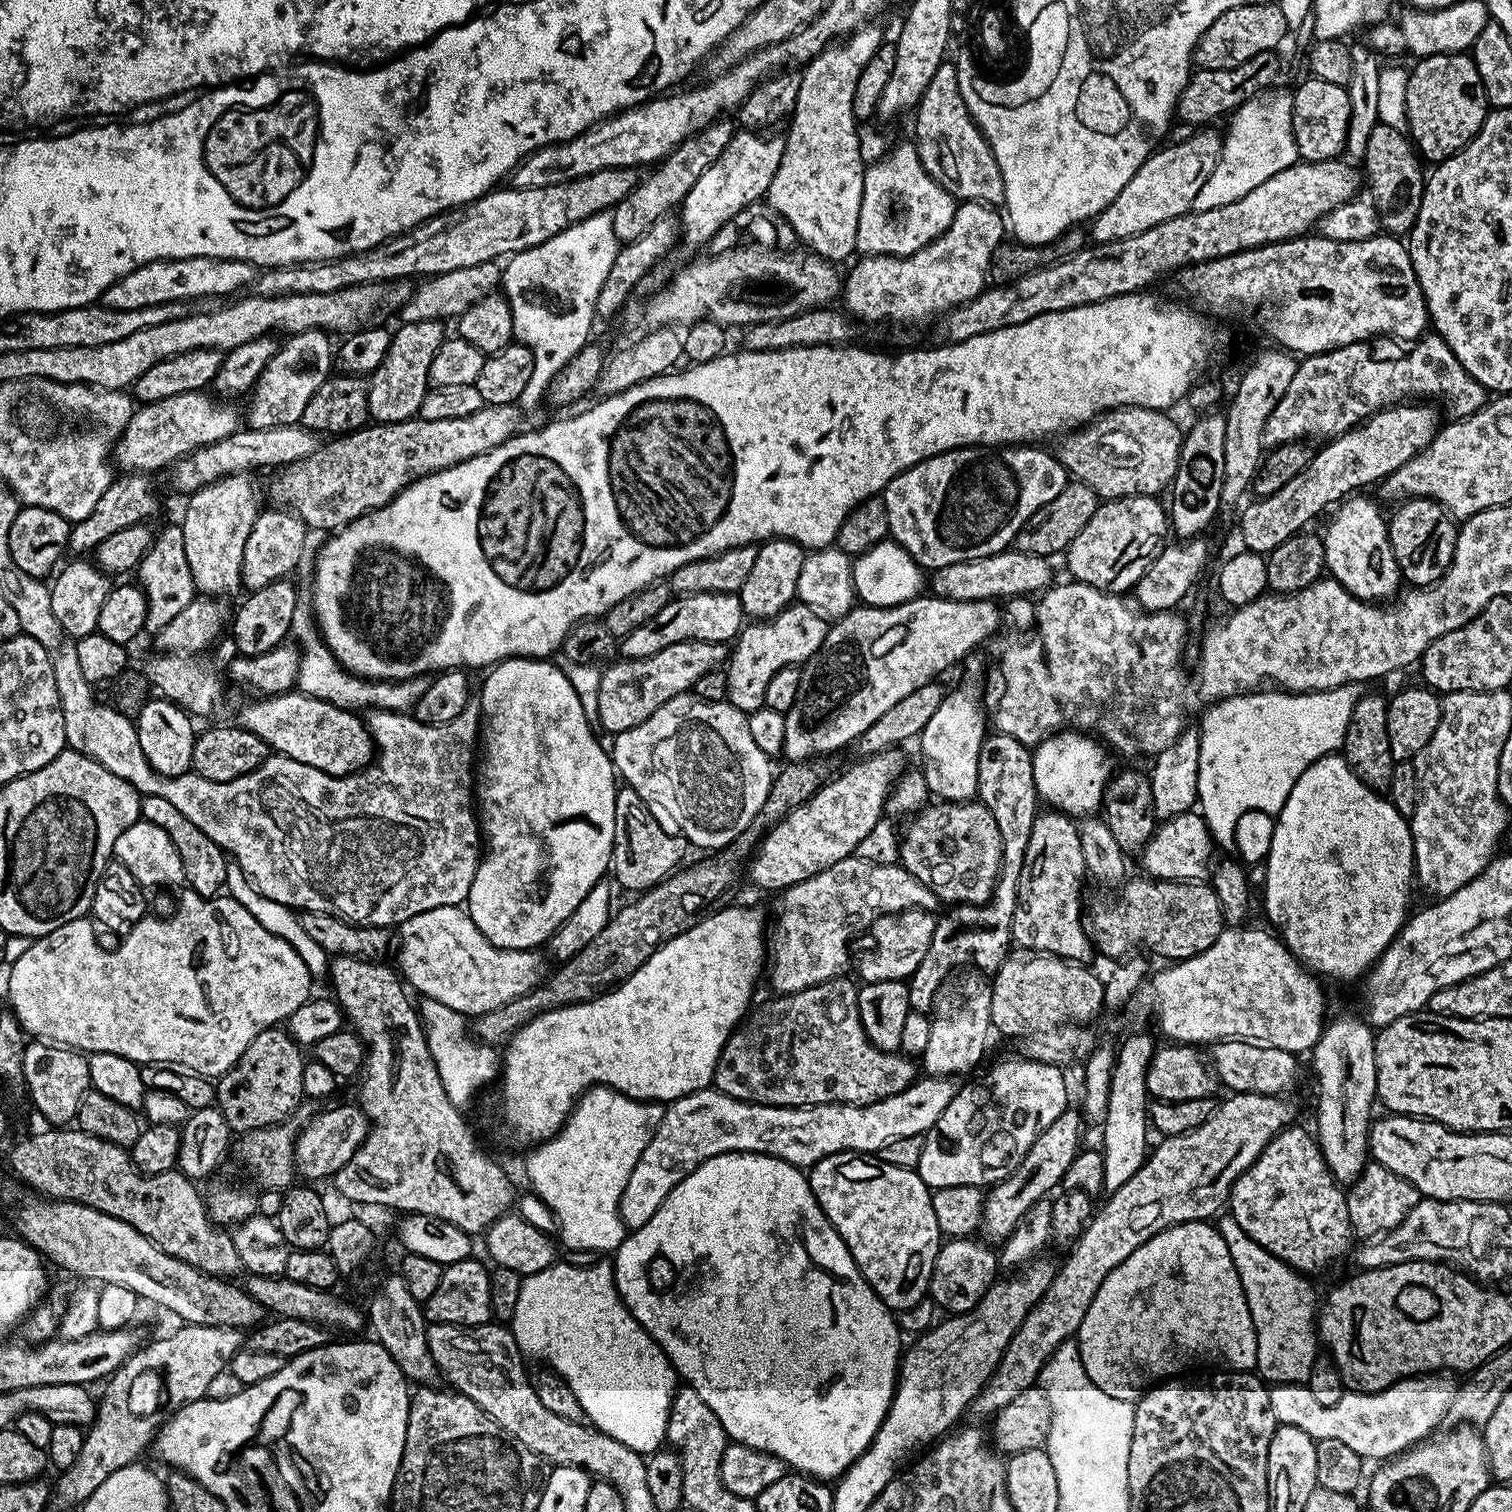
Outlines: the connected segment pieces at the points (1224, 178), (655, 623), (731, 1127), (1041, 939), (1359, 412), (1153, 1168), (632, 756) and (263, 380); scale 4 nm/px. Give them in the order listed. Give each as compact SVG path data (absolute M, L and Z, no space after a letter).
M1276 91L1247 100L1231 113L1227 121L1228 133L1225 131L1222 136L1220 160L1214 166L1210 178L1202 182L1198 198L1194 198L1192 206L1195 211L1214 210L1214 206L1238 202L1242 194L1250 194L1254 186L1262 186L1262 182L1278 174L1278 170L1286 170L1297 163L1296 143L1292 133L1292 92Z
M703 592L693 596L676 596L669 600L666 606L662 606L660 613L654 614L650 622L638 626L634 634L623 637L619 641L618 652L625 660L637 660L650 654L658 654L658 650L666 650L666 646L674 646L674 642L687 640L705 640L719 644L732 642L740 635L745 620L739 595Z
M925 1075L906 1090L873 1104L810 1104L807 1108L779 1108L730 1098L712 1086L700 1088L671 1101L665 1107L662 1122L656 1128L654 1138L650 1138L650 1146L642 1150L638 1166L630 1170L630 1182L626 1182L626 1190L622 1190L620 1199L620 1217L625 1229L646 1226L646 1222L654 1218L658 1206L666 1202L666 1194L670 1194L670 1190L674 1190L674 1186L678 1186L682 1178L686 1178L694 1169L702 1166L702 1162L727 1152L759 1152L762 1156L776 1156L787 1164L795 1164L801 1170L808 1170L823 1156L839 1152L876 1154L882 1146L886 1146L886 1142L894 1138L924 1136L934 1126L934 1122L942 1118L942 1110L950 1106L950 1102L956 1096L956 1090L957 1085L951 1079Z
M1055 810L1041 811L1034 830L1030 830L1030 843L1026 846L1022 874L1018 878L1012 923L1012 944L1020 947L1017 949L1060 956L1064 960L1091 961L1094 945L1086 927L1085 913L1084 916L1080 913L1085 872L1077 821Z
M1425 334L1411 346L1405 347L1408 348L1405 352L1399 347L1403 348L1395 339L1373 338L1350 346L1335 348L1317 356L1303 357L1296 365L1296 373L1290 382L1290 390L1282 394L1282 402L1278 402L1278 406L1274 406L1274 414L1266 418L1265 449L1308 438L1304 436L1335 438L1341 436L1343 432L1349 432L1351 428L1363 425L1368 417L1381 408L1395 406L1401 402L1412 402L1417 398L1428 398L1424 396L1433 396L1434 399L1441 400L1452 420L1461 420L1463 416L1474 414L1479 408L1484 407L1486 389L1477 380L1470 378L1470 374L1466 374L1462 362L1454 358L1454 350L1446 346L1442 337Z
M1238 1092L1227 1098L1229 1100L1218 1104L1212 1117L1206 1122L1202 1122L1202 1126L1191 1128L1186 1134L1161 1139L1159 1141L1161 1144L1157 1148L1155 1145L1151 1149L1150 1155L1138 1170L1138 1174L1134 1174L1134 1178L1130 1178L1130 1182L1126 1182L1126 1186L1111 1193L1107 1197L1108 1201L1101 1208L1099 1205L1098 1211L1092 1219L1085 1223L1084 1231L1080 1233L1080 1239L1065 1255L1069 1256L1065 1258L1064 1265L1055 1269L1046 1294L1042 1294L1042 1298L1030 1310L1030 1314L1026 1314L1026 1318L1022 1322L1022 1326L1018 1326L1014 1338L1010 1338L998 1366L990 1374L990 1378L985 1384L980 1387L979 1394L968 1405L966 1412L969 1417L972 1415L976 1419L973 1421L987 1421L995 1416L998 1410L1002 1410L1002 1406L1014 1402L1014 1398L1018 1398L1018 1394L1022 1394L1022 1390L1033 1387L1040 1379L1044 1363L1052 1357L1054 1350L1058 1350L1058 1346L1062 1346L1062 1342L1073 1339L1079 1333L1082 1318L1086 1318L1086 1310L1090 1310L1090 1302L1094 1302L1094 1294L1098 1294L1098 1286L1102 1286L1105 1278L1118 1265L1126 1262L1126 1258L1130 1258L1130 1254L1134 1254L1134 1250L1138 1250L1138 1246L1142 1246L1150 1238L1154 1238L1154 1234L1167 1228L1173 1228L1175 1224L1185 1224L1195 1220L1211 1221L1213 1219L1211 1216L1215 1217L1221 1211L1219 1208L1223 1209L1227 1205L1228 1196L1232 1193L1236 1179L1258 1159L1262 1150L1266 1150L1268 1143L1283 1128L1287 1128L1293 1123L1292 1104L1283 1095L1259 1096L1253 1092Z
M691 694L675 696L670 698L670 702L658 706L658 710L654 710L654 714L650 714L650 718L646 718L646 722L642 722L625 732L615 733L613 740L616 741L613 742L612 748L610 744L610 755L619 779L627 787L633 788L648 805L655 806L661 813L664 811L677 824L675 827L678 829L679 835L683 836L689 845L697 844L700 848L708 848L704 850L725 848L727 844L731 844L732 841L742 835L750 826L752 819L762 810L762 806L768 797L768 791L772 788L774 779L773 761L766 754L762 754L762 750L758 750L758 746L754 743L754 738L748 729L748 716L745 712L738 710L733 704L727 702L702 702L697 696Z
M315 328L309 332L298 332L287 337L288 340L279 345L270 358L270 362L256 382L254 391L251 393L252 401L248 404L248 416L246 412L246 424L248 428L281 428L287 424L299 424L302 418L302 410L306 410L306 402L314 398L314 390L322 386L328 377L334 372L334 344L331 344L329 333Z

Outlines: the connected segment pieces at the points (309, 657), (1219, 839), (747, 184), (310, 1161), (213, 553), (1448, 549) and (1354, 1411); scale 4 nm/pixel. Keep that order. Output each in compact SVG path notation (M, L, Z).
M315 631L312 632L304 636L300 668L294 677L295 683L300 683L297 684L299 691L305 692L307 696L349 710L381 708L387 712L408 712L415 709L418 698L426 694L430 683L428 676L415 676L409 680L365 680L363 676L355 676L335 660L323 639Z
M1343 684L1329 692L1286 692L1283 690L1257 690L1218 700L1198 724L1200 753L1198 754L1198 811L1208 823L1217 845L1229 850L1236 847L1236 823L1247 812L1265 812L1273 818L1279 816L1294 782L1324 756L1339 753L1344 747L1346 726L1354 706L1359 702L1362 688L1359 684Z
M739 129L726 144L726 150L718 154L718 162L694 182L690 194L686 194L678 209L678 220L682 225L682 244L688 248L702 249L712 236L730 222L746 205L761 201L768 193L780 160L784 154L785 137L768 136L751 129Z
M355 1103L340 1104L315 1116L316 1113L301 1127L296 1138L296 1170L308 1182L316 1182L312 1180L320 1180L323 1176L335 1177L336 1172L354 1158L370 1127L368 1115Z
M248 472L223 476L221 480L205 484L187 497L188 509L179 527L194 586L197 593L205 597L225 598L235 588L241 587L242 550L246 550L246 538L250 538L250 530L254 530L254 522L262 511L262 488L250 477Z
M1408 498L1397 503L1395 508L1396 513L1387 517L1388 541L1394 550L1401 577L1409 585L1418 588L1438 583L1452 565L1458 531L1457 521L1435 500Z
M1421 1374L1419 1376L1409 1376L1406 1380L1399 1380L1397 1384L1382 1389L1380 1392L1353 1392L1345 1391L1334 1406L1322 1406L1322 1402L1314 1399L1314 1394L1304 1384L1278 1384L1269 1387L1270 1410L1274 1410L1274 1418L1277 1425L1289 1424L1298 1426L1298 1430L1306 1430L1312 1440L1325 1440L1335 1438L1337 1442L1342 1442L1354 1450L1361 1460L1365 1462L1383 1462L1399 1456L1400 1453L1411 1448L1412 1445L1420 1443L1421 1440L1433 1435L1437 1431L1438 1425L1445 1421L1450 1408L1450 1402L1454 1398L1458 1384L1452 1381L1448 1374Z

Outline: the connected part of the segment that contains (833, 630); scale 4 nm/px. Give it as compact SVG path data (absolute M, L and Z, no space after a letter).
M921 594L912 600L904 601L898 605L890 605L888 608L853 606L845 616L840 617L829 627L822 646L810 659L805 660L800 668L800 692L794 698L790 710L784 713L786 738L784 739L783 755L788 756L787 759L792 762L808 762L816 758L812 756L824 756L827 752L834 752L838 748L846 747L851 740L852 743L859 741L860 735L874 722L878 722L878 718L882 718L882 714L886 714L886 710L890 710L890 706L902 702L902 698L906 698L906 694L914 694L914 690L933 683L939 677L936 676L939 672L954 667L959 660L961 662L967 661L975 653L972 651L983 640L994 635L996 627L1000 628L1001 624L1001 605L995 600L947 600L935 594Z

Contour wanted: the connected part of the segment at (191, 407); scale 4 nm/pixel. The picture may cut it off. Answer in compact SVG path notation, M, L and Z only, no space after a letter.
M204 392L174 394L174 398L140 404L114 445L115 463L119 467L121 464L124 467L121 469L128 474L152 474L155 468L171 466L197 448L217 444L222 438L235 434L242 424L241 413L239 416L228 404L231 403Z

